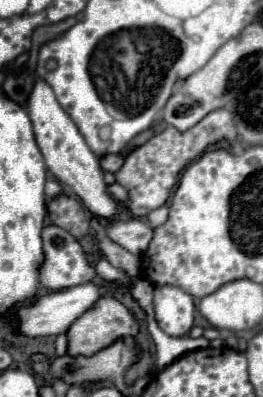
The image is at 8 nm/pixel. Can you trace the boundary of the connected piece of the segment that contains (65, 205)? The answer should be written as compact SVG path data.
M56 195L48 203L48 215L54 225L68 229L68 233L72 233L74 237L84 237L88 233L90 215L82 207L82 203L72 195Z

